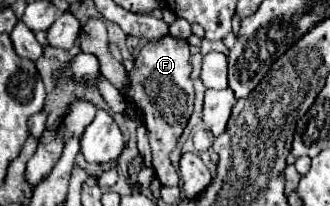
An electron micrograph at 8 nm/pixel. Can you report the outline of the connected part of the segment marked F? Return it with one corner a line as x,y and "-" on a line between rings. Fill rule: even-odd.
170,34
154,42
150,40
136,56
134,68
128,72
126,100
138,108
140,118
148,130
152,166
162,186
178,186
180,180
176,168
170,162
170,152
174,150
178,138
182,136
194,108
194,84
190,72
192,64
188,44

